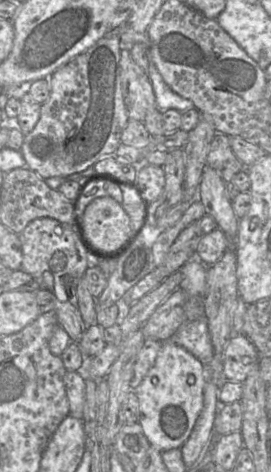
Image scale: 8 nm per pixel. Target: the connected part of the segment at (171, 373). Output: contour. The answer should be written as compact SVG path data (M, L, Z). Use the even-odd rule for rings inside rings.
M172 340L162 342L153 367L134 393L140 404L139 423L150 444L164 452L181 448L189 438L203 408L203 390L207 367Z

